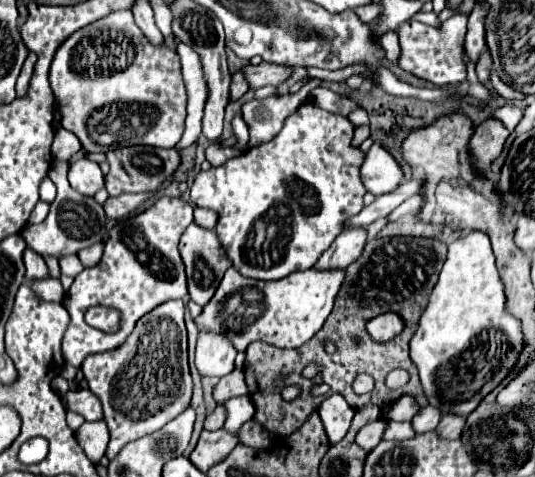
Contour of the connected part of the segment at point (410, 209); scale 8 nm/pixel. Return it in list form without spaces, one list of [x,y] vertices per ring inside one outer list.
[[[415,195],[408,200],[405,200],[399,207],[397,207],[393,212],[391,212],[387,219],[389,222],[396,221],[397,219],[403,217],[409,213],[415,213],[422,207],[424,204],[423,196],[422,195]]]

